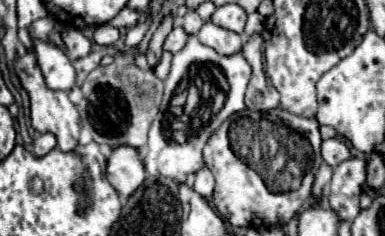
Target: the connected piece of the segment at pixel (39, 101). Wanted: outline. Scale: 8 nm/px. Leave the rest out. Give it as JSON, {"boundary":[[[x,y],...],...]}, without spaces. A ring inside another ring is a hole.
{"boundary":[[[26,53],[24,57],[16,59],[16,73],[20,75],[20,81],[24,85],[24,89],[30,95],[30,119],[32,119],[32,127],[38,133],[54,133],[58,139],[58,149],[64,153],[70,153],[76,149],[78,145],[78,137],[80,137],[80,119],[78,119],[78,111],[76,105],[68,99],[68,95],[64,91],[52,91],[48,89],[48,85],[44,83],[44,75],[36,63],[36,55],[34,53]]]}

